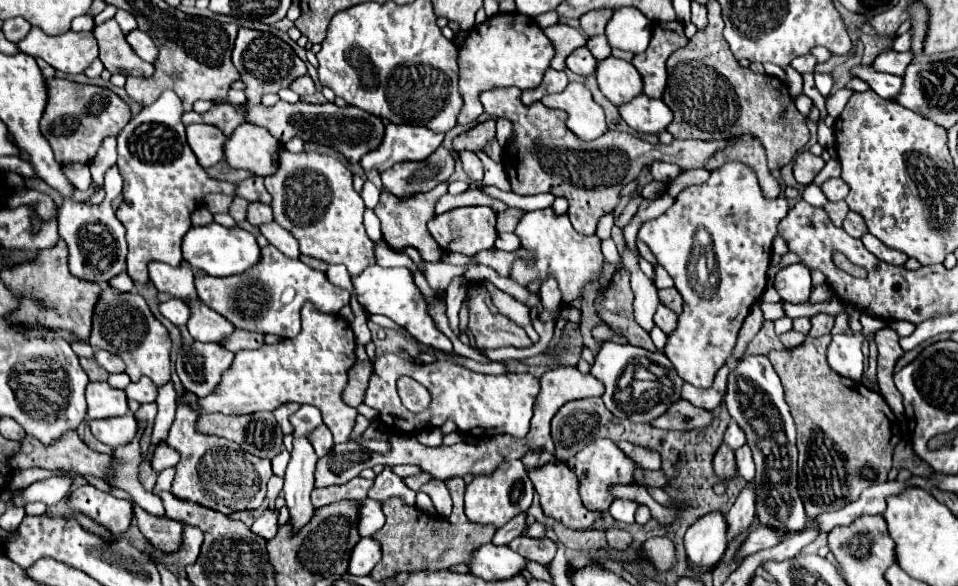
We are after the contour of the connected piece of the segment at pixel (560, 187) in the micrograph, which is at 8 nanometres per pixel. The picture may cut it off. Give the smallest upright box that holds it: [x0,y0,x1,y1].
[479,87,739,235]

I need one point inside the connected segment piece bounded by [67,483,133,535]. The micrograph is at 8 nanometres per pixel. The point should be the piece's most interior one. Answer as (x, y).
(114, 514)

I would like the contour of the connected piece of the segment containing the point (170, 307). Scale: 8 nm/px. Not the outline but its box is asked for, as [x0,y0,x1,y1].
[159,299,191,327]

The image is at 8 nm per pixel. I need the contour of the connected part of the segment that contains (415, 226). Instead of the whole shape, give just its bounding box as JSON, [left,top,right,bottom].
[375,183,447,261]

